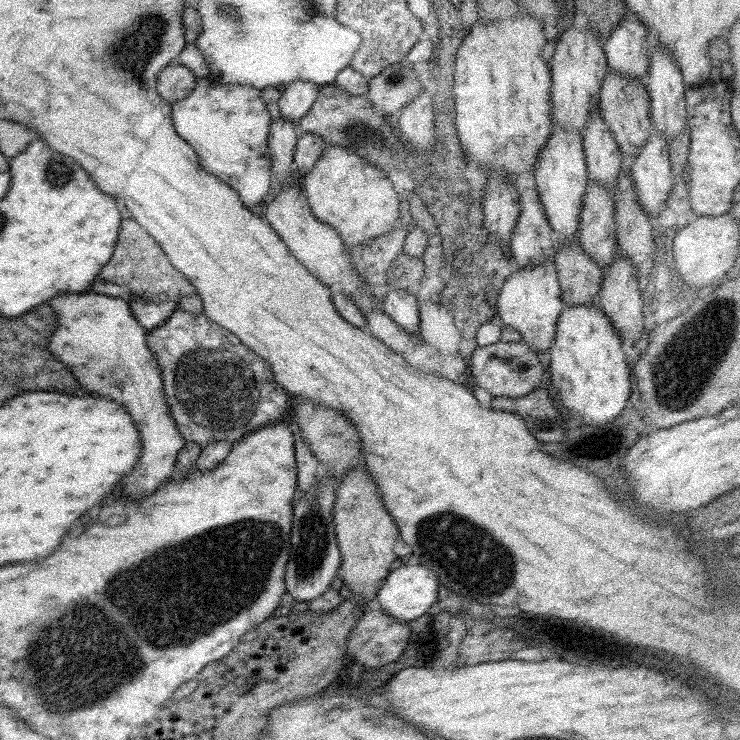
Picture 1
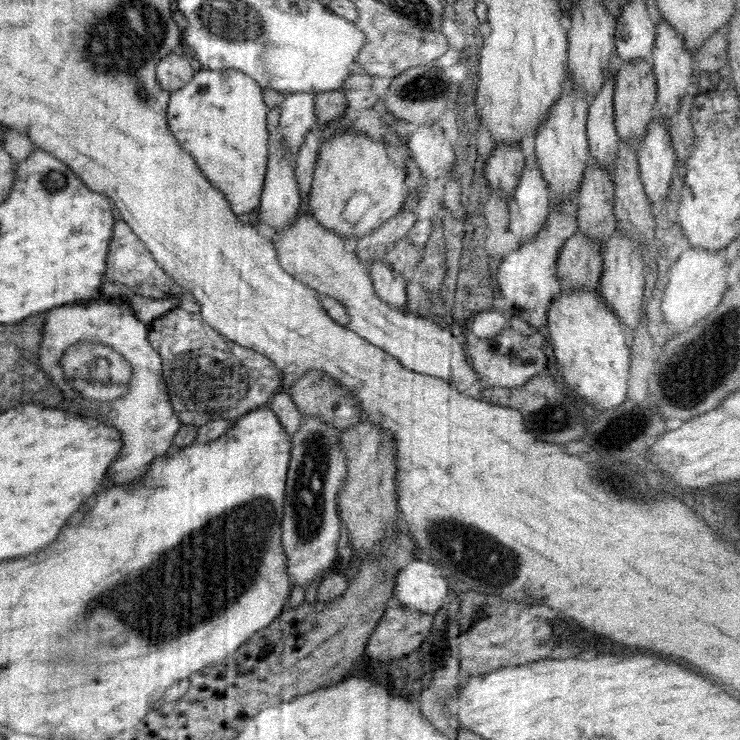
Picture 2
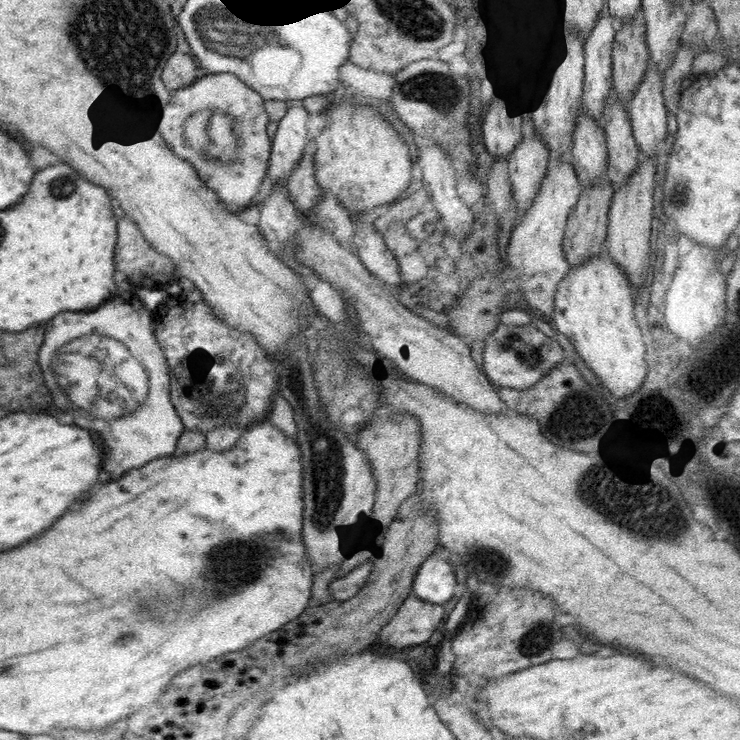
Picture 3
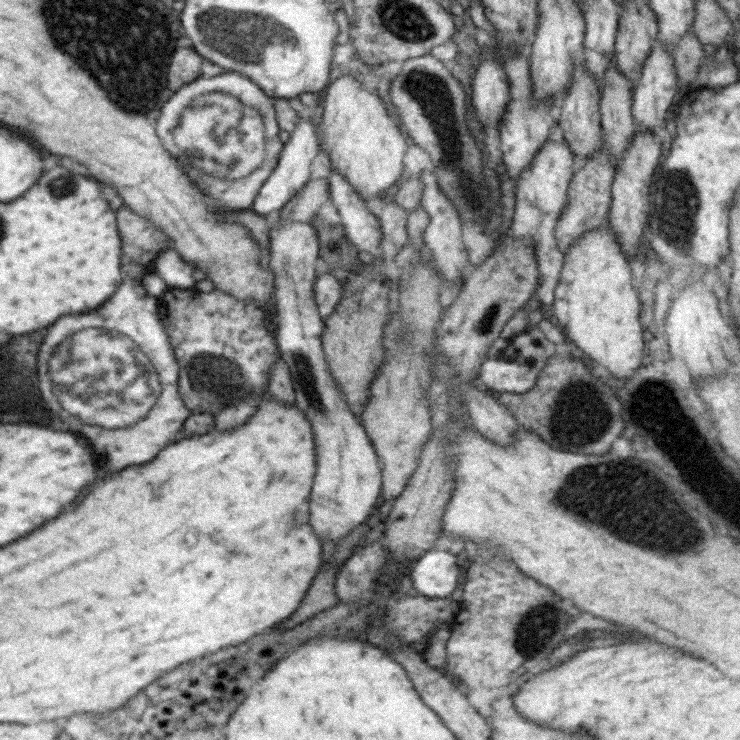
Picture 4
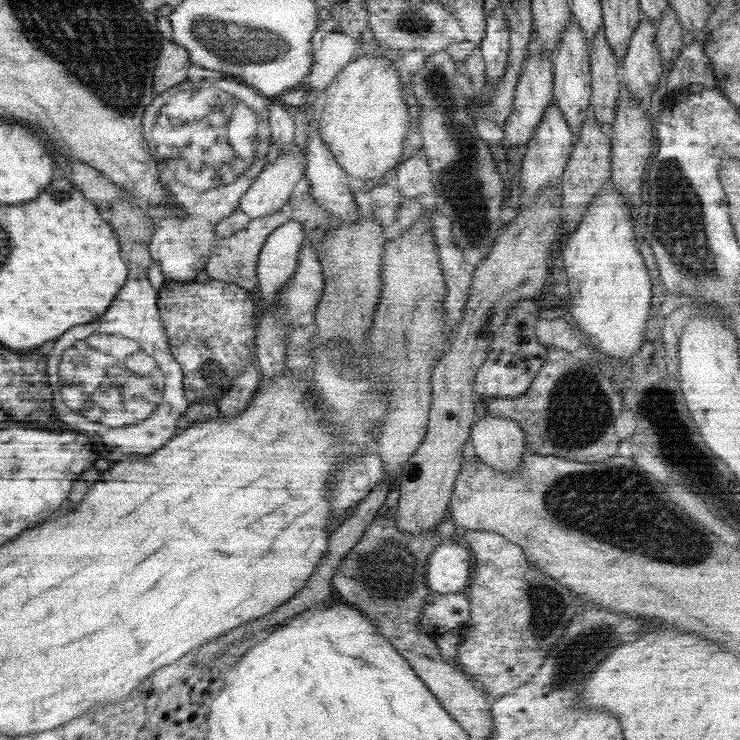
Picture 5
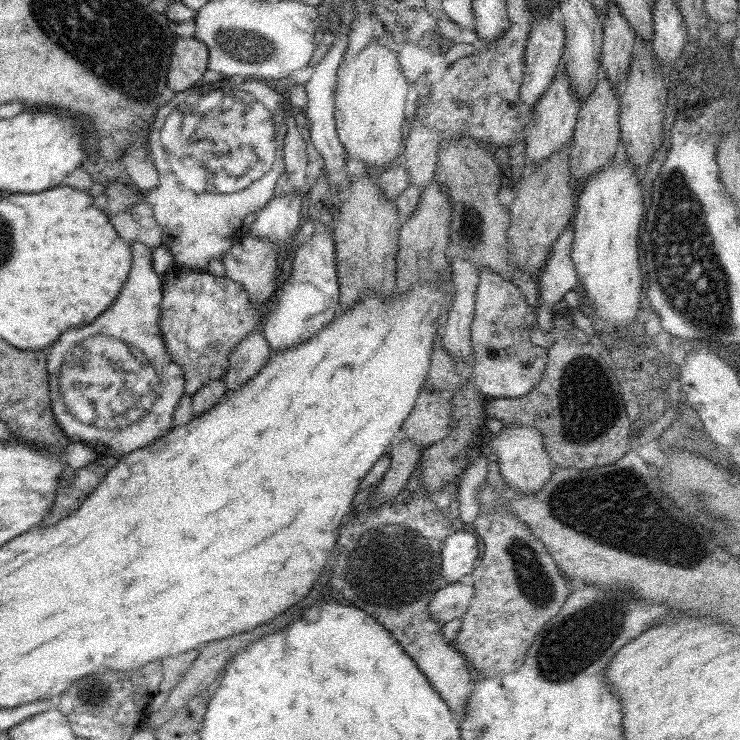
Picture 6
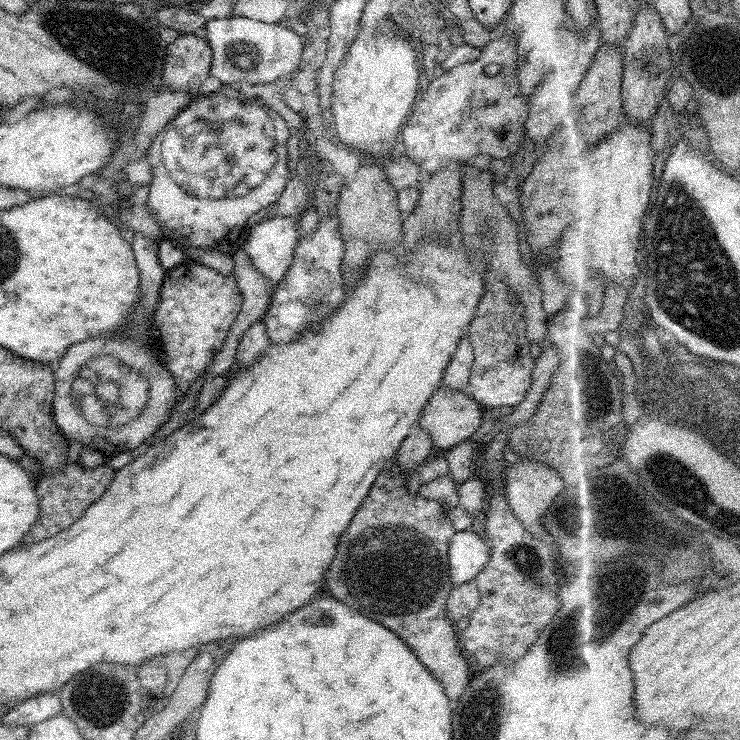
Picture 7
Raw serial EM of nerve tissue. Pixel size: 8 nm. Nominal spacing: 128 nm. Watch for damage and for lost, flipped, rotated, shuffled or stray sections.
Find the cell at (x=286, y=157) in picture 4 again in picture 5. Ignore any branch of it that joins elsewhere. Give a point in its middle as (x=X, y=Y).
(x=271, y=190)

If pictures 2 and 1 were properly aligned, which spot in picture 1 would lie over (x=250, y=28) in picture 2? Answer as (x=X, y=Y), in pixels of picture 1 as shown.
(x=253, y=33)

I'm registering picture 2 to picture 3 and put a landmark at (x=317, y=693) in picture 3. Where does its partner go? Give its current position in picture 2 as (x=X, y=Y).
(x=302, y=705)

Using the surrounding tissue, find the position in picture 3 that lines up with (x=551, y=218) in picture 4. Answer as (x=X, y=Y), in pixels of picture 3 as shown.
(x=555, y=214)

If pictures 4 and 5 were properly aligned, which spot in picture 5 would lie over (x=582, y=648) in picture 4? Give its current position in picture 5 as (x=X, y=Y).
(x=592, y=650)

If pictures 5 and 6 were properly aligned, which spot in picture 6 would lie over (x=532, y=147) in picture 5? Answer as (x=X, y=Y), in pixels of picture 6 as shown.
(x=532, y=148)

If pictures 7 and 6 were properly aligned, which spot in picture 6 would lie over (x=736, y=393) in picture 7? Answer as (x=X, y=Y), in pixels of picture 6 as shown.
(x=737, y=400)

